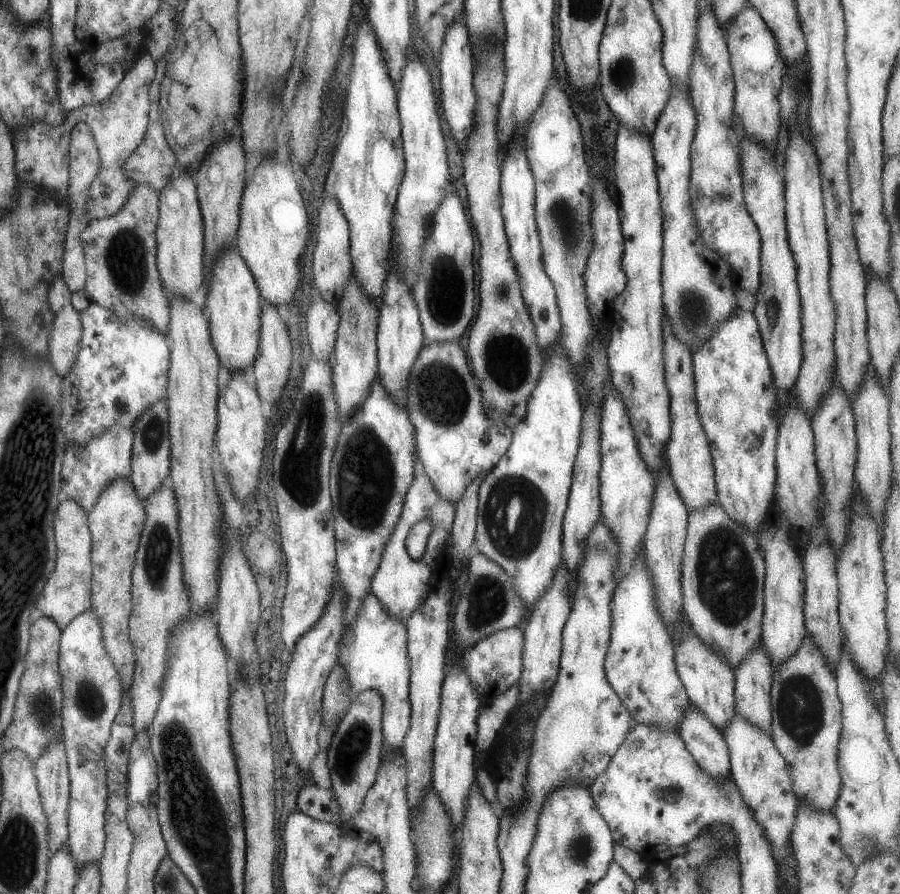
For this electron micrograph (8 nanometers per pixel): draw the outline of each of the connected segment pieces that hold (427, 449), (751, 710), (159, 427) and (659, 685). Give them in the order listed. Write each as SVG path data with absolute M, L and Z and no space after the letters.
M426 342L425 346L421 349L421 352L417 355L416 361L413 363L411 372L408 378L408 402L406 403L406 410L408 412L409 420L413 425L414 430L414 449L416 452L416 458L418 462L418 470L423 472L429 479L429 482L433 485L433 488L437 491L438 497L441 500L452 503L453 505L461 498L464 493L465 487L479 475L484 475L495 463L501 458L501 455L507 450L510 440L512 439L512 428L505 425L496 425L492 423L488 418L485 418L485 412L481 406L481 395L478 389L478 384L474 379L474 376L469 372L467 368L467 360L463 356L463 352L457 342Z
M759 641L734 670L734 712L767 736L771 736L770 686L773 671Z
M165 398L152 404L132 424L132 449L128 481L142 504L166 481L170 472L170 442L168 439L168 408Z
M641 552L612 592L610 641L604 654L604 673L621 704L632 716L634 724L677 732L690 702L677 676L670 636L652 599L652 586L645 563L644 553Z

